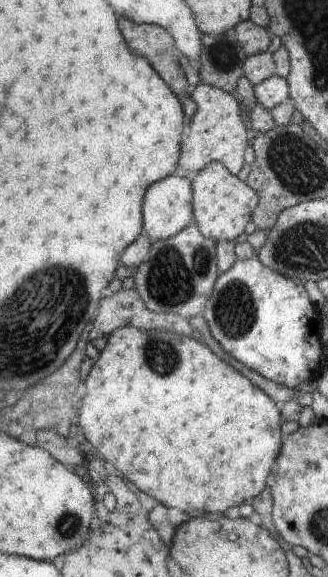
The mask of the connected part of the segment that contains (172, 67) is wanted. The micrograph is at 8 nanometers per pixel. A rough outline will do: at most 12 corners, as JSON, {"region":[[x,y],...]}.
{"region":[[121,18],[129,48],[145,56],[184,106],[198,106],[170,30]]}

